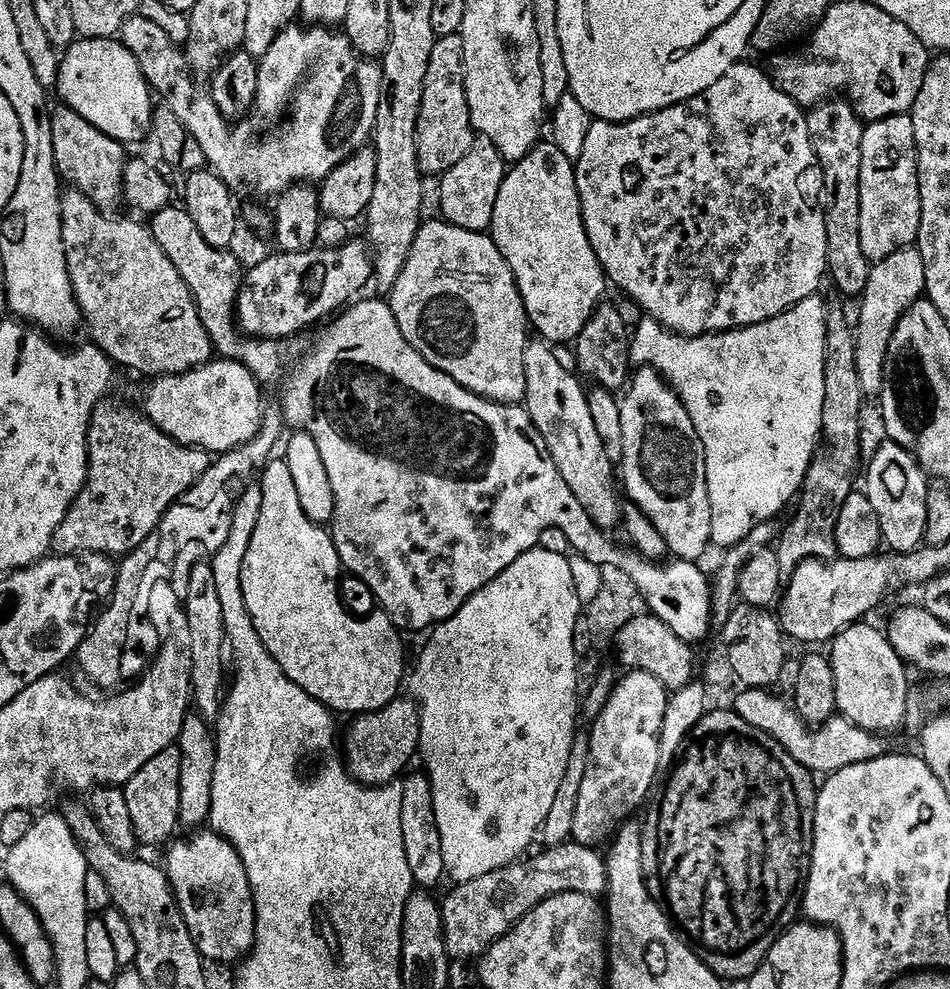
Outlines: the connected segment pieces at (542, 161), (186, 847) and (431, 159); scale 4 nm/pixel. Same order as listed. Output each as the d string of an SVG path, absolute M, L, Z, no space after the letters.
M537 144L530 154L526 154L526 158L515 161L505 171L502 190L498 190L498 202L494 202L490 235L514 274L529 325L535 331L537 328L540 331L537 333L553 346L571 345L578 334L582 334L582 326L586 326L605 299L606 277L603 266L598 262L598 254L594 254L594 246L590 246L590 238L586 234L575 163L566 158L556 144Z
M200 830L196 834L192 841L177 839L167 849L166 875L201 957L208 962L221 960L235 965L248 955L256 940L252 887L239 854L228 840L215 830Z
M460 35L439 37L430 54L430 66L426 66L426 86L422 90L422 106L418 114L416 149L421 173L433 178L443 176L466 158L477 138L478 133L470 118L470 106L466 102L462 38Z

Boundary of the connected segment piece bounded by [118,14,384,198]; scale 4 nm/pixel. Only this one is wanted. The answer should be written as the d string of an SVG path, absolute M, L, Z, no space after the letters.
M137 14L127 20L122 26L118 37L120 43L126 46L126 50L130 50L130 54L134 54L134 58L138 62L138 66L142 70L142 74L148 80L149 85L157 97L163 103L170 106L170 110L174 110L174 114L178 118L178 122L182 122L182 126L187 130L189 137L198 142L198 146L202 146L202 152L206 154L208 159L207 167L215 172L217 176L224 179L224 183L233 190L239 188L250 188L257 192L260 196L279 197L280 193L285 192L287 188L294 184L302 184L305 182L322 182L339 164L345 162L353 156L355 152L359 152L361 148L369 143L370 137L376 130L376 119L378 118L378 102L380 101L380 91L382 90L382 82L384 81L384 73L379 63L373 62L371 59L365 58L354 50L354 46L349 42L348 37L343 31L333 30L328 26L308 26L304 28L296 28L297 26L289 26L284 28L274 38L274 42L270 46L270 50L265 56L259 57L256 73L258 74L258 90L256 91L256 100L252 104L252 110L247 116L243 117L244 124L244 144L235 144L232 141L232 128L229 121L218 110L218 106L212 101L211 95L207 91L204 92L199 88L197 77L188 66L188 57L185 49L181 45L176 44L166 34L166 30L162 30L162 26L158 26L158 22L150 22L150 18L146 18L143 14Z

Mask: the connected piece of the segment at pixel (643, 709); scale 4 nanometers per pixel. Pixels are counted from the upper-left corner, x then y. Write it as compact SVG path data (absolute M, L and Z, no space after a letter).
M629 671L626 676L615 681L610 698L606 702L606 706L600 711L600 717L591 721L590 731L588 732L588 741L590 742L590 758L586 762L586 774L582 774L582 786L578 789L578 804L574 806L574 828L572 830L572 840L577 844L600 846L600 843L611 841L616 833L620 831L622 825L629 823L630 818L640 807L645 807L646 801L649 799L650 793L654 785L657 783L658 777L661 775L660 763L662 757L660 755L660 731L664 725L664 715L666 714L666 706L670 692L664 688L662 682L652 677L648 672Z

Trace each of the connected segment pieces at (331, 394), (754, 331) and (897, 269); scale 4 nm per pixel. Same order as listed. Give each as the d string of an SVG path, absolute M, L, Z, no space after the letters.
M357 299L333 319L333 324L317 338L316 345L301 358L300 365L289 374L288 381L284 384L282 415L289 429L305 432L310 434L310 438L314 438L319 452L322 453L322 462L326 462L326 474L330 474L330 486L334 490L336 503L330 531L343 571L353 572L376 595L376 600L380 603L377 605L392 619L393 624L401 630L409 628L412 632L420 632L423 628L428 630L448 620L473 594L494 582L494 578L498 578L498 574L502 574L506 566L510 566L522 553L537 547L542 530L557 528L562 530L562 534L566 534L568 547L575 555L594 562L600 568L613 565L624 570L640 591L642 598L646 600L649 613L661 619L678 638L692 646L698 645L699 640L707 634L712 620L714 621L710 580L709 577L704 577L703 570L699 568L701 565L691 560L676 558L671 561L673 564L669 568L663 568L663 563L648 560L635 548L623 543L615 544L612 541L613 537L602 531L592 521L590 514L582 510L578 498L570 494L570 486L562 482L562 474L558 474L558 466L554 466L554 458L550 458L550 450L546 450L542 434L538 434L534 422L523 407L496 404L492 400L484 400L481 396L466 391L462 385L454 382L454 378L430 366L430 362L426 362L426 358L422 358L422 354L418 354L418 350L414 350L414 346L406 342L392 313L391 303L387 299L364 299Z
M817 294L798 302L793 308L787 308L781 316L770 318L761 324L749 328L733 328L730 332L717 332L710 336L680 336L676 332L665 330L657 320L644 318L640 325L635 325L631 333L631 361L636 366L655 368L663 376L664 381L678 394L682 406L686 406L686 414L690 414L690 422L694 422L694 430L698 430L698 438L706 454L706 482L710 490L710 522L712 523L712 544L720 550L733 548L742 542L760 524L775 521L776 515L784 507L791 505L797 499L806 470L812 465L812 458L818 451L822 440L822 406L826 398L826 318L828 310L823 295Z
M919 247L903 248L890 258L877 260L872 264L872 273L866 282L864 295L859 297L860 321L855 321L856 333L856 369L860 391L865 397L879 397L884 381L886 366L886 350L890 348L890 338L894 326L902 318L902 314L926 292L926 266Z

